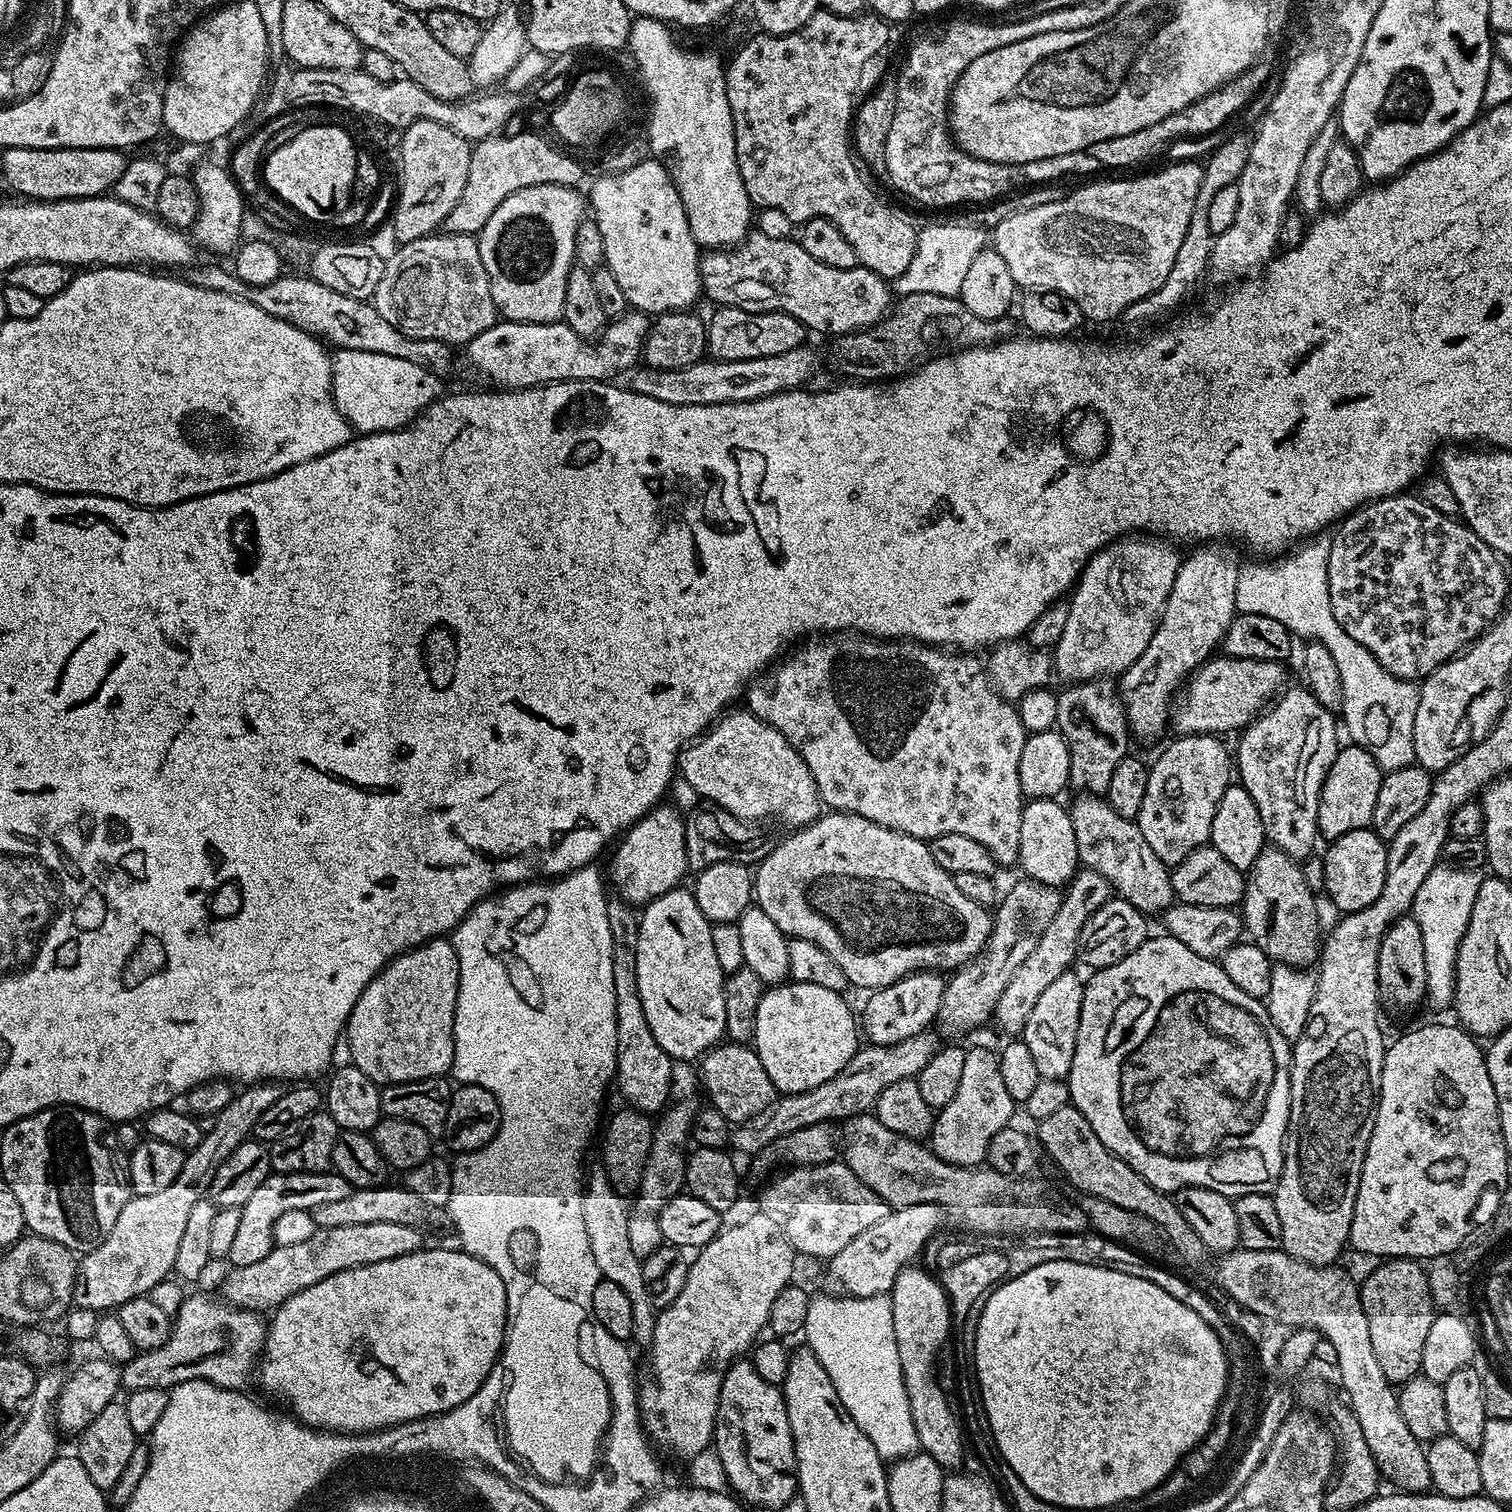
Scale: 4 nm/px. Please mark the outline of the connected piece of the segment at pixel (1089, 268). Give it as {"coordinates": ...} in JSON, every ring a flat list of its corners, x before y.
{"coordinates":[[1180,160,1161,172,1136,176,1133,180,1097,179,1061,200,1048,200,1010,213,1005,220,997,222,996,233,991,234,990,240,1006,261,1017,289,1062,294,1082,310,1088,322,1120,318,1130,305,1154,294,1166,282,1166,274,1170,274,1170,266,1174,266,1174,257,1182,247,1182,238,1186,238,1194,198,1203,177,1203,163]]}

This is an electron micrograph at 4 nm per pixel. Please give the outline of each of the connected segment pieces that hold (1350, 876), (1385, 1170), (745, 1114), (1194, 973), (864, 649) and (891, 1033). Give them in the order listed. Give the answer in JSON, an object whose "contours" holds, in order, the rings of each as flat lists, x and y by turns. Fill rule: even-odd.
{"contours":[[[1367,827,1350,830,1350,834,1342,834,1342,838,1331,841,1327,847,1328,852,1323,853,1324,892,1333,909,1347,914,1370,906,1370,902,1382,894,1382,882,1386,882,1387,843,1371,827]],[[1424,1024,1421,1028,1412,1028,1404,1032,1396,1041,1389,1043,1384,1049,1382,1062,1382,1078,1380,1079,1380,1099,1376,1102,1374,1130,1370,1134,1370,1142,1366,1150,1366,1158,1362,1162,1362,1174,1358,1186,1358,1198,1354,1202,1354,1222,1350,1222,1348,1235,1351,1247,1376,1258,1407,1258,1421,1262,1429,1262,1435,1256,1451,1257,1453,1253,1464,1247,1469,1239,1468,1231,1472,1228,1472,1215,1484,1196,1484,1191,1491,1184,1507,1185,1508,1156,1510,1149,1506,1146,1500,1115,1498,1114,1498,1098,1494,1094,1494,1082,1490,1082,1490,1070,1484,1061,1486,1052,1479,1048,1477,1037,1465,1032,1463,1027,1452,1024]],[[721,1042,700,1057,698,1067,704,1092,708,1095,707,1103,719,1110,729,1125,742,1124,767,1113,778,1099,774,1082,770,1082,770,1074,766,1074,766,1066,762,1066,755,1047,748,1044]],[[1167,934,1155,936,1153,935,1145,940,1142,946,1138,946,1138,950,1134,950,1134,954,1126,954,1126,958,1122,958,1122,962,1114,962,1114,966,1097,968,1089,975,1092,977,1087,977,1084,986,1084,997,1082,998,1082,1014,1078,1022,1078,1042,1074,1050,1074,1062,1070,1066,1070,1074,1066,1081,1070,1102,1084,1115,1086,1122,1090,1122,1090,1130,1094,1130,1094,1134,1098,1134,1098,1138,1102,1138,1102,1146,1106,1146,1106,1150,1110,1150,1115,1156,1122,1158,1122,1162,1126,1162,1126,1166,1130,1166,1130,1170,1137,1172,1146,1182,1150,1182,1150,1186,1154,1186,1159,1192,1175,1194,1179,1188,1204,1186,1210,1190,1218,1190,1218,1194,1229,1198,1245,1196,1246,1194,1275,1193,1276,1184,1280,1181,1280,1175,1284,1169,1284,1135,1288,1132,1288,1119,1290,1118,1292,1044,1286,1038,1282,1038,1282,1034,1278,1034,1278,1026,1274,1026,1267,1007,1261,1001,1250,998,1250,994,1242,994,1242,990,1238,990,1238,986,1234,986,1234,982,1230,982,1230,978,1226,978,1223,968,1220,967,1216,960,1207,960,1198,954,1194,954,1194,950,1190,950,1190,946,1182,946,1182,942,1178,942,1173,936]],[[828,634,823,638,809,639,804,643,799,645,801,648,793,656,785,655,775,665,776,672,765,671,747,685,746,708,762,722,774,726,774,730,778,730,778,734,782,734,786,742,790,742,790,746,798,750,802,762,806,762,818,786,821,801,831,811,849,812,883,828,905,832,906,835,925,842,942,834,963,834,966,838,974,838,974,842,988,849,988,853,996,859,997,865,1015,865,1020,859,1018,838,1022,834,1020,823,1026,803,1024,791,1018,782,1018,761,1022,759,1022,746,1026,733,1020,715,1016,713,1016,704,1011,700,1003,700,996,692,988,678,985,665,981,661,979,664,972,657,975,655,957,654,940,646,917,644,914,640,881,640,863,634]],[[935,970,915,972,885,988,875,989,864,1004,862,1012,862,1032,873,1044,890,1046,914,1038,914,1034,929,1031,939,1017,942,1006,942,994,946,980]]]}

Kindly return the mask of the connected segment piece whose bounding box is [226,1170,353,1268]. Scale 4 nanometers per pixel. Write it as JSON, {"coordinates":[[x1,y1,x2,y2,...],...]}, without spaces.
{"coordinates":[[334,1170,269,1174,266,1182,262,1182,262,1186,258,1186,258,1190,254,1190,254,1194,250,1194,250,1202,246,1202,242,1208,242,1219,236,1231,234,1243,230,1245,230,1254,226,1257,227,1263,232,1268,237,1268,238,1266,250,1266,253,1262,262,1262,262,1258,266,1258,266,1254,270,1254,270,1250,274,1246,272,1238,274,1222,278,1222,278,1218,282,1218,282,1214,286,1214,286,1210,311,1210,322,1206,322,1202,335,1202,346,1198,346,1194,350,1194,352,1190,352,1184,346,1182,346,1178,342,1178]]}

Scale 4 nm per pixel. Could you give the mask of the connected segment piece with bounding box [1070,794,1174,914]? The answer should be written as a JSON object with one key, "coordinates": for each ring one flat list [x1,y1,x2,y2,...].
{"coordinates":[[1092,794,1080,798,1076,805,1071,805,1074,822,1074,838,1078,838,1078,858,1083,867,1102,874,1112,886,1113,893,1119,899,1130,902,1139,912,1163,914,1172,907,1174,893,1169,865,1164,864,1150,850,1142,830,1135,820,1122,818,1099,795]]}

